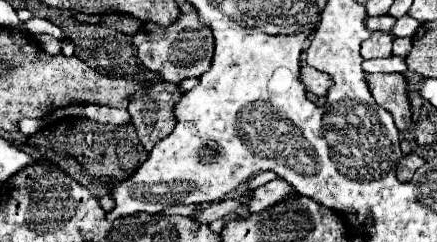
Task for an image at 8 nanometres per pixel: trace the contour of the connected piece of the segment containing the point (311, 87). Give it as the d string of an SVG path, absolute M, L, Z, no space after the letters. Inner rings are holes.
M305 65L305 67L301 69L301 79L303 79L307 91L315 93L317 97L327 95L329 87L333 85L333 79L331 79L329 75L325 75L323 71L319 71L319 69L315 69L315 67L309 67L309 65Z

